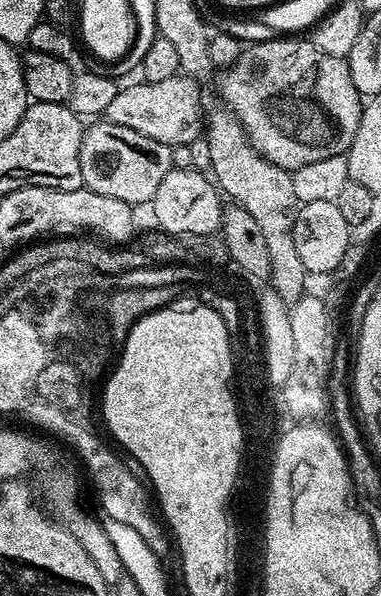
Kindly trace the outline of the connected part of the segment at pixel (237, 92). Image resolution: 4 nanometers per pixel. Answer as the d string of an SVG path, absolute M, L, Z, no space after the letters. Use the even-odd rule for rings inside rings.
M258 40L258 48L249 45L246 48L246 56L242 56L242 62L235 62L232 66L227 67L226 76L218 76L218 96L226 96L223 105L231 110L232 115L240 121L242 128L248 133L248 143L270 164L289 172L302 168L306 164L314 164L314 160L324 160L338 154L347 155L350 144L354 140L354 132L358 132L358 124L364 111L362 96L358 92L358 88L354 88L354 80L350 80L350 68L347 61L322 52L311 40L304 40L304 42Z

